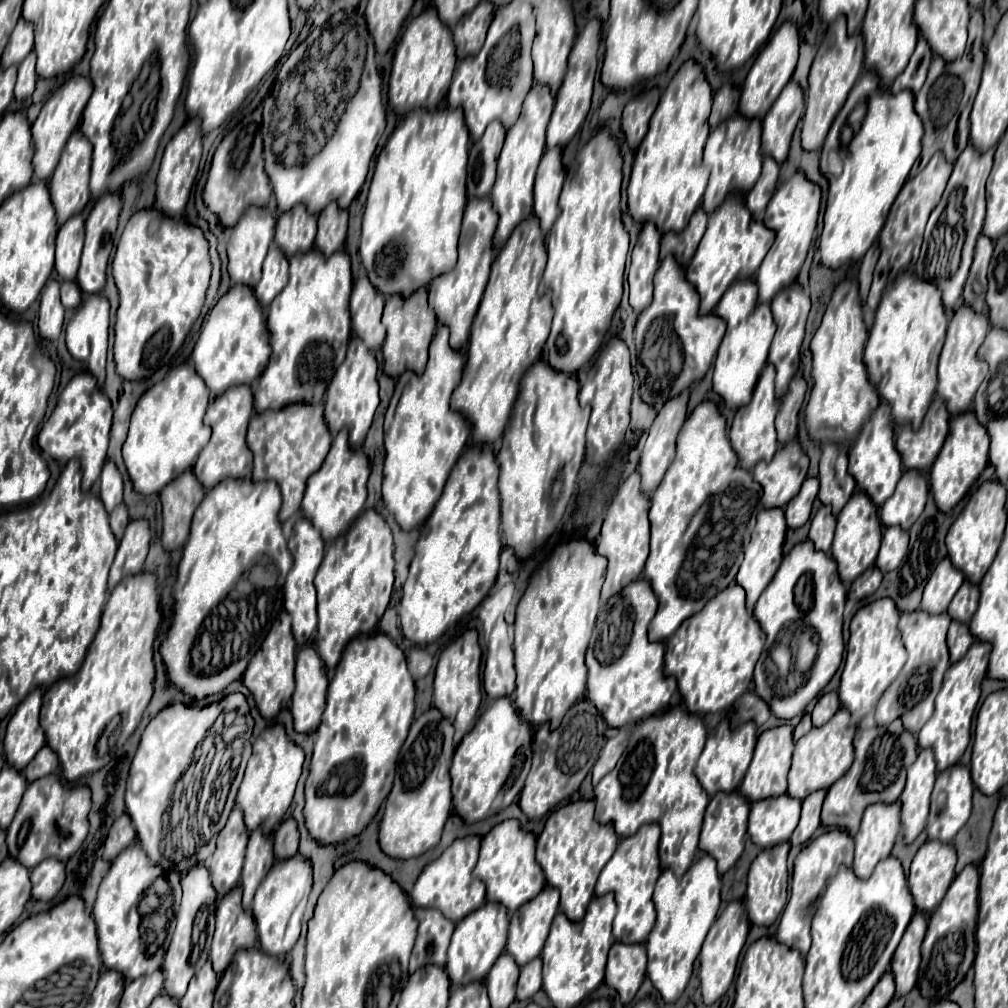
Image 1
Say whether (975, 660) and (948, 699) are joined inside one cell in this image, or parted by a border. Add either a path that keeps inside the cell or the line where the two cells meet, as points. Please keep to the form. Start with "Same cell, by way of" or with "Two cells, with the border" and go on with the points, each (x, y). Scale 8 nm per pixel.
Same cell, by way of (973, 675)

